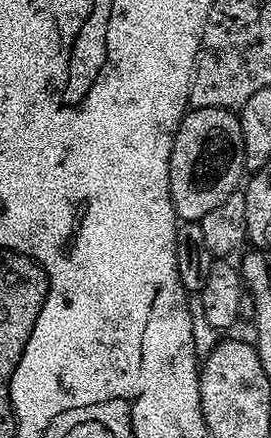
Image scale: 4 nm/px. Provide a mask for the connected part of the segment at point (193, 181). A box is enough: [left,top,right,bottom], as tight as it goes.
[169,108,244,222]

